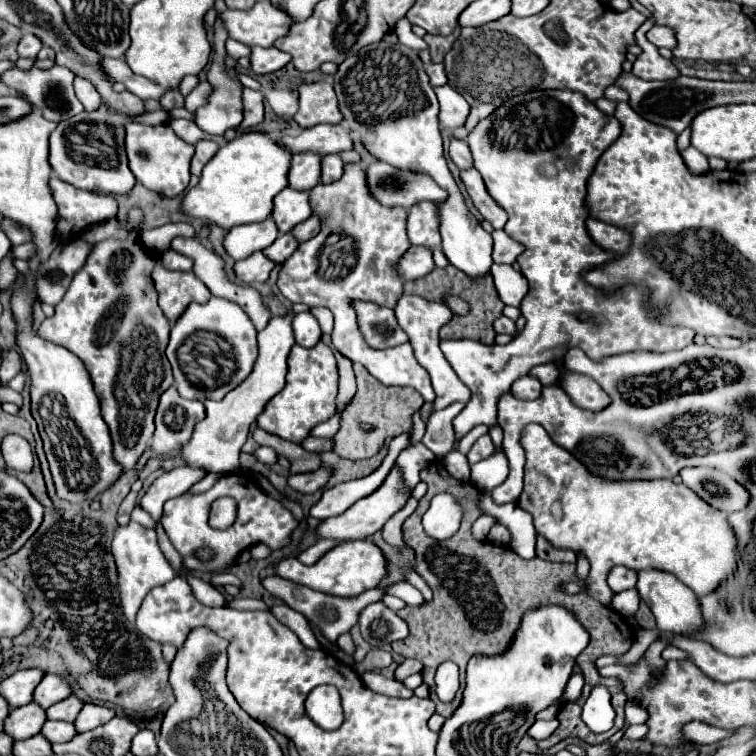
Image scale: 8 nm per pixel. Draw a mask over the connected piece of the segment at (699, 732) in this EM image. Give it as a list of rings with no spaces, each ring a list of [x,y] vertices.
[[[690,721],[688,725],[684,725],[682,733],[684,733],[686,739],[690,739],[694,743],[716,743],[716,741],[720,741],[720,739],[730,735],[726,729],[710,727],[710,725],[698,723],[698,721]]]

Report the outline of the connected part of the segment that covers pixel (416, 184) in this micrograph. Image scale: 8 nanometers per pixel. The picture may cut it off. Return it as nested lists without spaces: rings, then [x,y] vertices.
[[[372,163],[368,169],[368,187],[372,195],[386,207],[412,207],[418,201],[444,201],[446,191],[428,175],[400,171],[388,163]]]

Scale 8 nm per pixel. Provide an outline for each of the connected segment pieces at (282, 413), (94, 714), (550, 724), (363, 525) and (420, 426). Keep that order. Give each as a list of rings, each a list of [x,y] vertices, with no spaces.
[[[322,341],[312,349],[294,345],[288,355],[286,385],[266,403],[256,423],[260,429],[268,433],[300,445],[318,423],[324,423],[334,415],[336,395],[338,395],[338,369],[332,349]]]
[[[84,705],[82,711],[78,713],[74,727],[78,733],[86,733],[90,729],[96,729],[104,723],[108,723],[114,717],[114,711],[106,709],[106,707],[98,707],[98,705]]]
[[[552,719],[552,721],[536,721],[530,729],[528,729],[528,735],[536,741],[540,739],[546,739],[554,733],[554,729],[558,727],[558,719]]]
[[[394,467],[390,471],[390,475],[386,477],[386,481],[380,485],[380,489],[376,489],[372,495],[356,501],[350,509],[346,509],[342,515],[338,517],[330,517],[324,519],[318,527],[316,527],[316,537],[318,539],[336,539],[336,541],[356,541],[356,539],[366,539],[370,535],[374,535],[376,531],[382,529],[382,525],[388,521],[390,515],[394,515],[410,497],[410,491],[404,491],[402,487],[402,479],[400,479],[400,471],[398,467]]]
[[[416,411],[416,417],[412,417],[412,429],[410,429],[410,437],[412,437],[412,441],[410,441],[410,445],[414,445],[416,441],[420,441],[422,439],[422,435],[424,435],[424,421],[420,419],[420,413]]]

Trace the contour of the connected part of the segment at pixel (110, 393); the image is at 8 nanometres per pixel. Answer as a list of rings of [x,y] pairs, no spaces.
[[[132,207],[124,225],[132,233],[132,241],[110,237],[92,247],[84,269],[74,275],[64,299],[56,305],[54,317],[44,319],[38,329],[40,337],[66,347],[86,365],[100,399],[102,419],[112,435],[114,461],[124,467],[124,473],[150,445],[158,399],[174,383],[164,357],[170,323],[158,309],[152,281],[158,253],[140,239],[142,219],[142,209]]]

